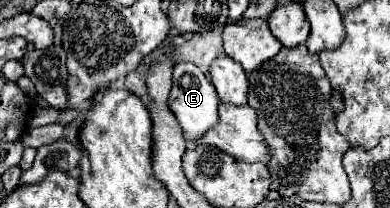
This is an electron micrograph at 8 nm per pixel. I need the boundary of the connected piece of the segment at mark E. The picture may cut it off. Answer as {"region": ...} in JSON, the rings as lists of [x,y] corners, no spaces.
{"region":[[[177,63],[175,65],[173,87],[171,87],[167,103],[169,103],[171,113],[177,117],[187,143],[197,143],[201,139],[201,135],[205,135],[205,131],[209,131],[209,127],[217,125],[217,119],[219,119],[217,111],[219,111],[221,101],[217,99],[217,91],[215,91],[213,83],[193,63]]]}

